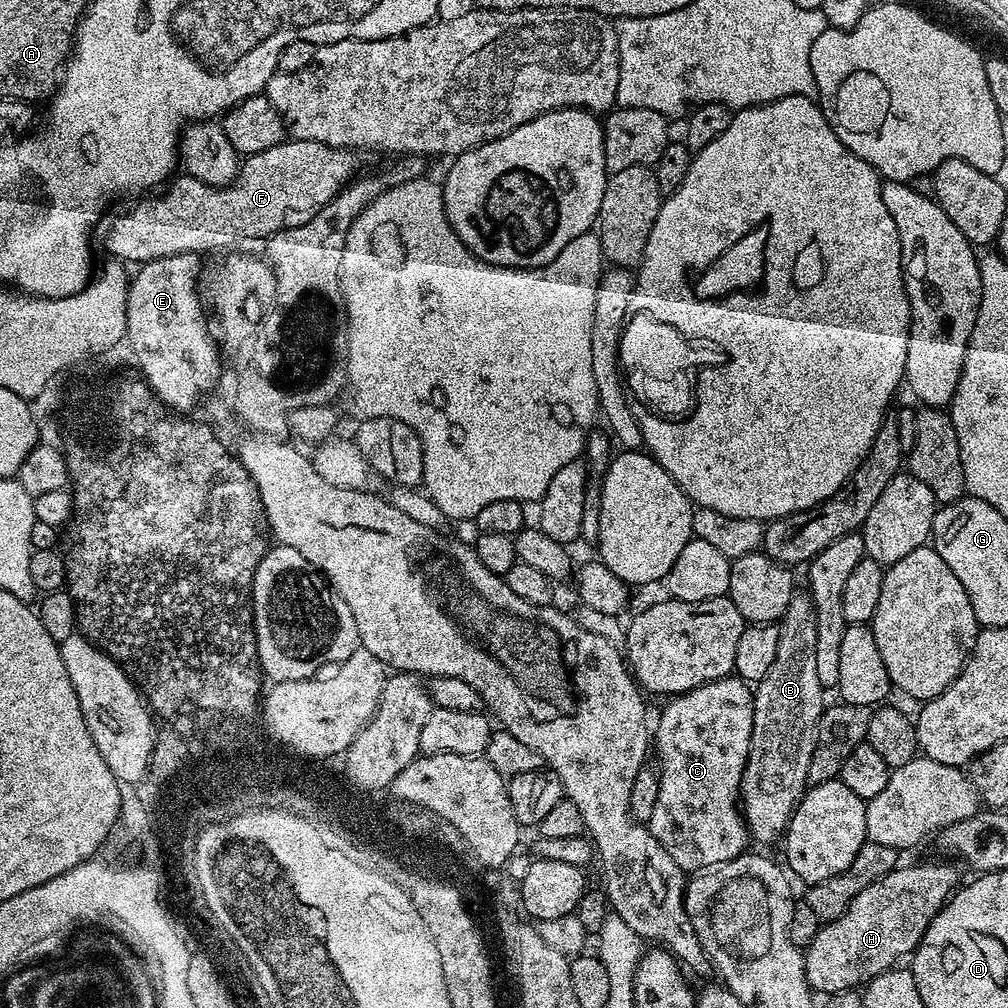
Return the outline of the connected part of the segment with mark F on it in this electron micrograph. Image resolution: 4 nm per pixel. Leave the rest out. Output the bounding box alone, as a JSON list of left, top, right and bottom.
[106,138,360,264]

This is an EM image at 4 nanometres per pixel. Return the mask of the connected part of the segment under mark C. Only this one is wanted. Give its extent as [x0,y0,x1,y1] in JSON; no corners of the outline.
[646,674,754,874]

